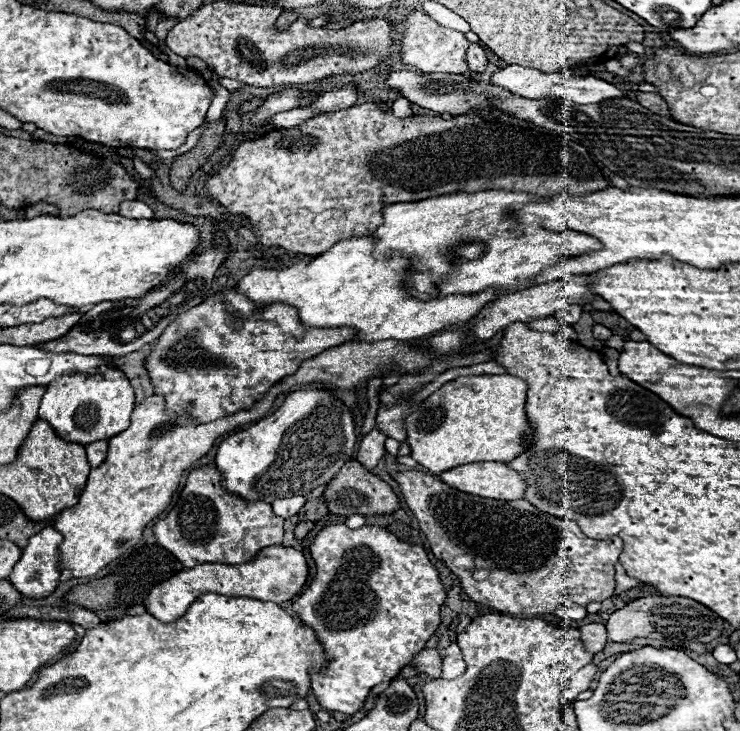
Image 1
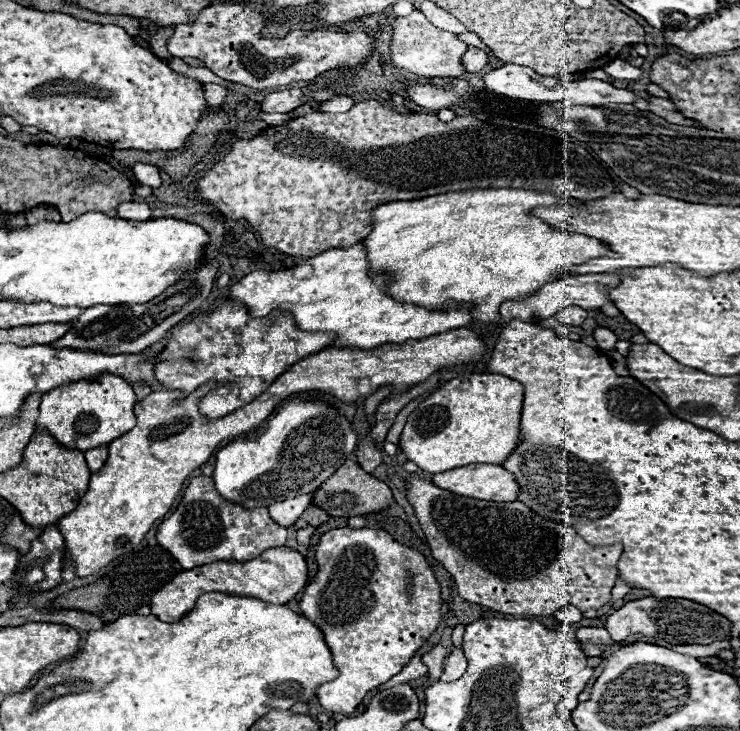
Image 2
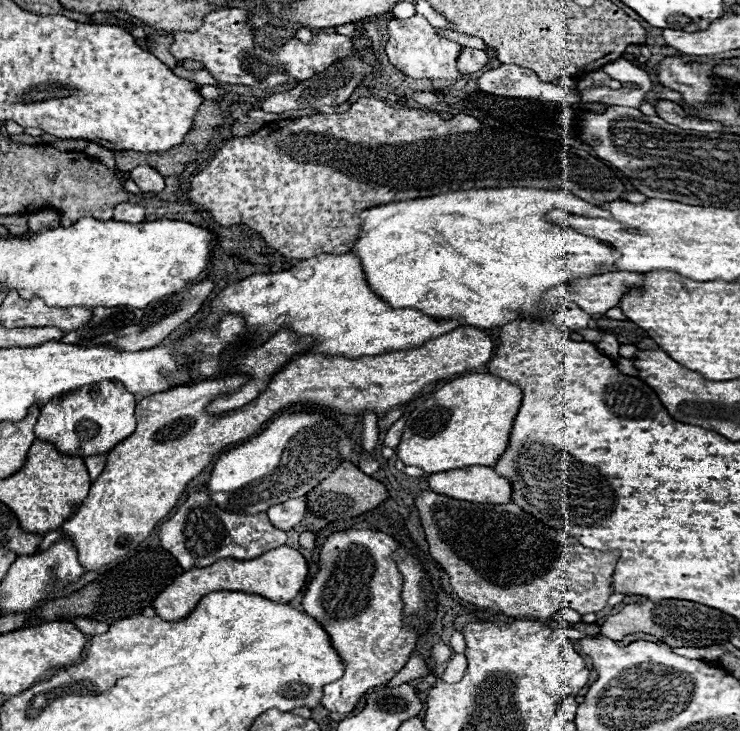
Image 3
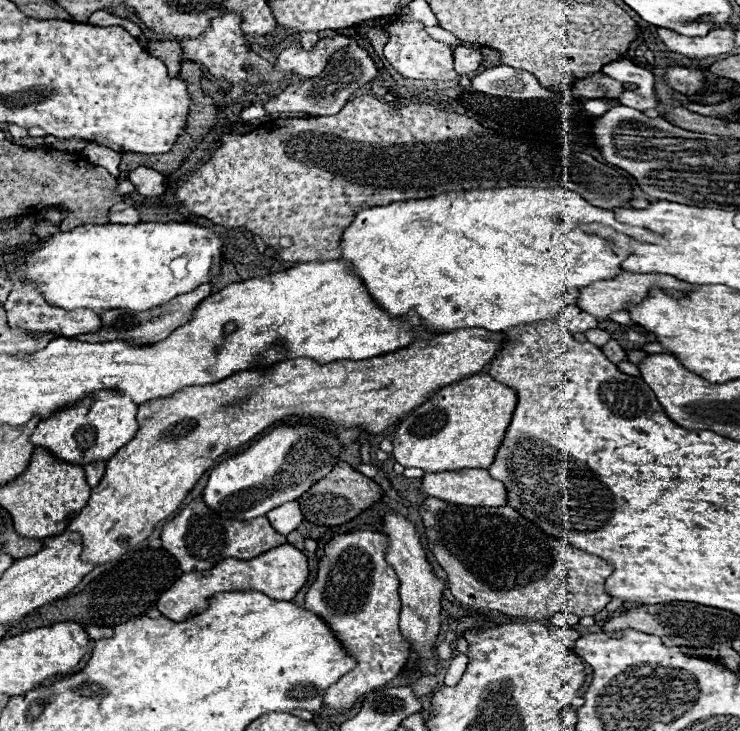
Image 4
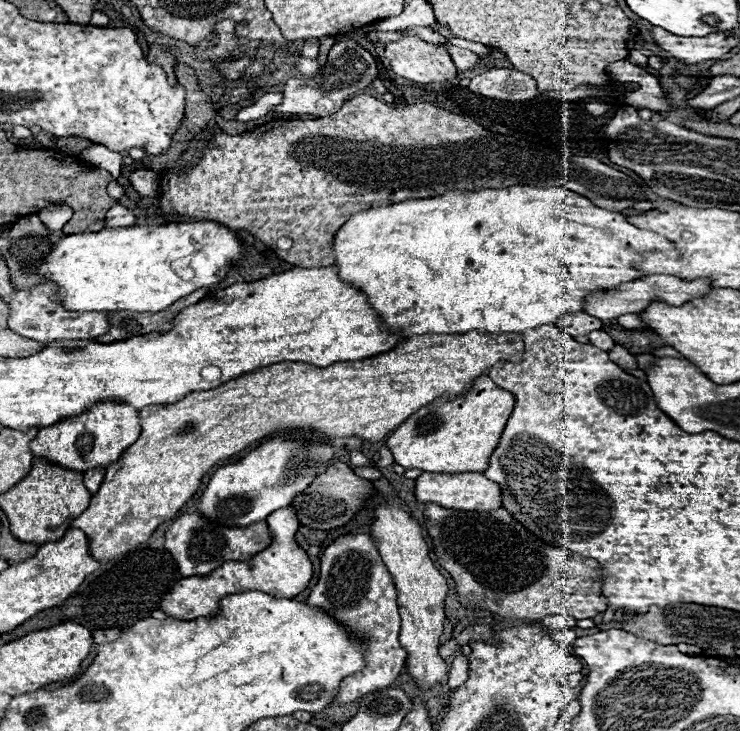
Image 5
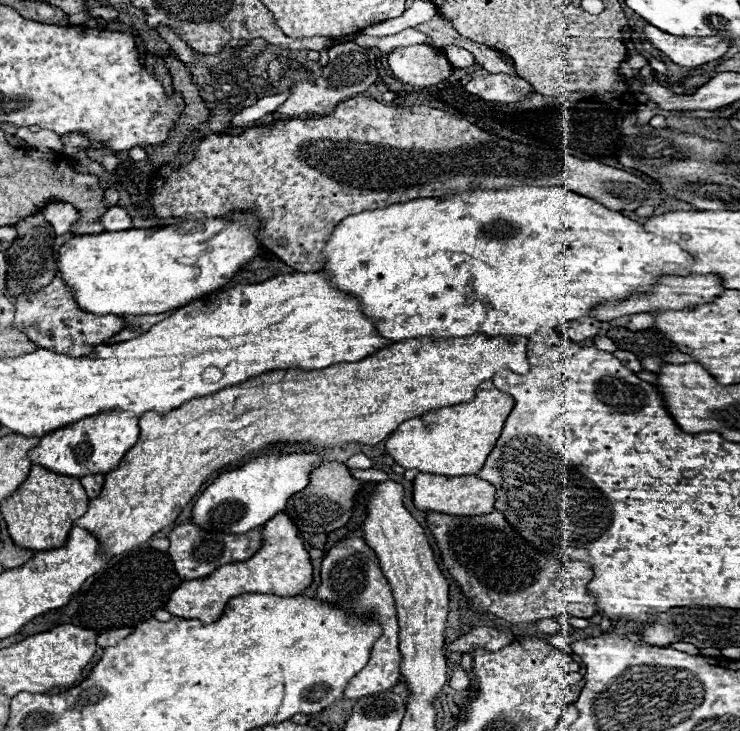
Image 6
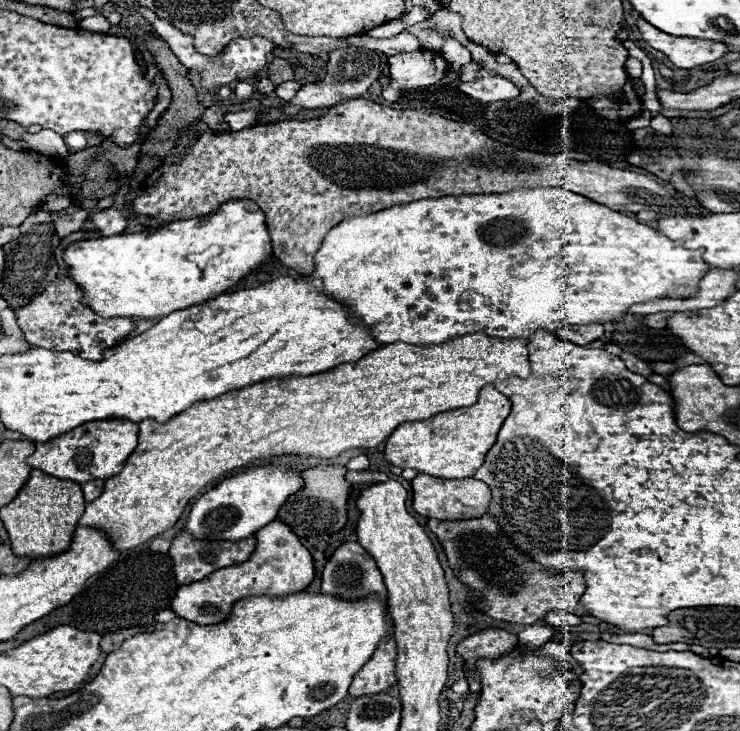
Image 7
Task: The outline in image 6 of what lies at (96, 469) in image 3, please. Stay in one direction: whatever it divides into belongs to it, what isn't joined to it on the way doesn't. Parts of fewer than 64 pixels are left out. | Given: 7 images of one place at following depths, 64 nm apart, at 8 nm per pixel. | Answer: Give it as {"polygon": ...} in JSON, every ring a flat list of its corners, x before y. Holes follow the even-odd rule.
{"polygon":[[102,474,90,476,90,478,82,478,80,482,82,482,82,486,84,486,88,498,92,500,92,498,96,498,96,496,100,494,100,490,102,490,102,486,104,486,104,476,102,476]]}

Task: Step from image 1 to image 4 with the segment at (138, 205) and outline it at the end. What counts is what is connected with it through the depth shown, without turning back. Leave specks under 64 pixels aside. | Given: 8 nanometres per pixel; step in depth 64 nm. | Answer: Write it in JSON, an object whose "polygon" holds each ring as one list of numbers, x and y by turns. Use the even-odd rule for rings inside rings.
{"polygon":[[124,202,112,206,112,210,110,210,110,224,138,224,138,222,140,222,138,212,132,206,128,206]]}

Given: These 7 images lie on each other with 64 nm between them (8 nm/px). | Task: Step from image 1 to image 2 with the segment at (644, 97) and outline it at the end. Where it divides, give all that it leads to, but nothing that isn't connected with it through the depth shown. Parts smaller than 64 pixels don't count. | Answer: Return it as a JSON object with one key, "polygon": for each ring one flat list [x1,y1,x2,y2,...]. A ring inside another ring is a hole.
{"polygon":[[650,96,650,98,648,98,648,104,650,104,650,110,652,110,654,114,658,114,660,118,666,118,668,122,684,124,684,126,702,126,702,124,696,124,696,122,684,118,684,116,676,110,676,106,674,106,670,100,666,100,666,98,654,98,654,96]]}

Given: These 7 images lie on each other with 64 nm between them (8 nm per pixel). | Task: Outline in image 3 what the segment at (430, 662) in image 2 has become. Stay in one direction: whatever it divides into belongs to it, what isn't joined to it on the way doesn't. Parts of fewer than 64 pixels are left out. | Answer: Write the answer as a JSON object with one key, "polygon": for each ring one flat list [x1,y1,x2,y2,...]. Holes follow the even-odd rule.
{"polygon":[[438,642,438,644,432,648,430,660,432,660,432,664,442,664,442,662,450,660,450,656,452,656,452,648,446,646,446,644,442,644,442,642]]}

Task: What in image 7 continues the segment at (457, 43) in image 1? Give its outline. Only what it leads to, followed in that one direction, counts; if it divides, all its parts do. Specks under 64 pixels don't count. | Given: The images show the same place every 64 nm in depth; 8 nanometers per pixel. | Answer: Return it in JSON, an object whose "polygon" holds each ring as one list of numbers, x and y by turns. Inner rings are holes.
{"polygon":[[426,48,389,57,390,82,382,91,383,98,396,102,404,90,424,88,440,82,448,72,448,62,436,58,438,54]]}

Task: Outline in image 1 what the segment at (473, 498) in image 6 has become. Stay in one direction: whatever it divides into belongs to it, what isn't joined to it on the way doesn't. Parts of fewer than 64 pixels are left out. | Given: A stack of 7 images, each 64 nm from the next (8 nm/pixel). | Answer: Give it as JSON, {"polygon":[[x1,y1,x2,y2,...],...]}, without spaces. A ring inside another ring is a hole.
{"polygon":[[474,462,474,464,464,464,452,470,446,470,438,474,442,482,446,482,450,488,456,488,466,494,474,494,480,498,492,498,492,500,520,500,526,492,526,482,522,474,516,470,510,470,504,462]]}

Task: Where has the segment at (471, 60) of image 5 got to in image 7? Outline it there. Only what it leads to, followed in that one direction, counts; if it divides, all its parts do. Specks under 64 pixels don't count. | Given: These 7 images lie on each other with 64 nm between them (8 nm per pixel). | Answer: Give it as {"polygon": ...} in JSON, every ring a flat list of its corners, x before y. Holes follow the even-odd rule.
{"polygon":[[450,36,444,40,444,46,440,48,440,54,442,54,442,58,446,58,446,62,448,62,450,66,454,66,454,68,462,68,464,64,468,64,468,62,472,60,470,52,468,52,458,40,454,40,454,38,450,38]]}

